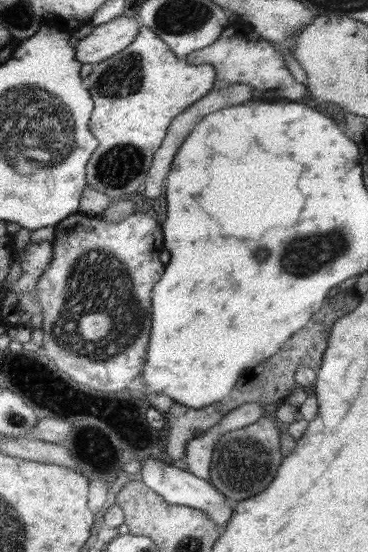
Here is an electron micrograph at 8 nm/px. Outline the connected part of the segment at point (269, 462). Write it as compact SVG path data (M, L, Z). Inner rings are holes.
M263 415L247 427L222 435L214 446L210 463L209 481L217 491L236 504L267 490L269 483L276 479L276 472L284 459L280 452L282 428L283 426Z

